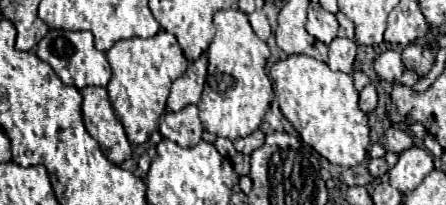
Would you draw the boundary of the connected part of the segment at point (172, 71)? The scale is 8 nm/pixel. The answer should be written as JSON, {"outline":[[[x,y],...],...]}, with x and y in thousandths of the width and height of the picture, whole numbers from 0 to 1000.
{"outline":[[[354,151],[336,190],[274,190],[247,249],[238,249],[242,307],[251,327],[251,376],[242,405],[242,463],[265,590],[278,610],[283,668],[296,707],[327,698],[332,668],[354,629],[354,580],[372,532],[372,483],[390,385],[408,376],[422,337],[422,298],[395,200],[377,151]]]}

